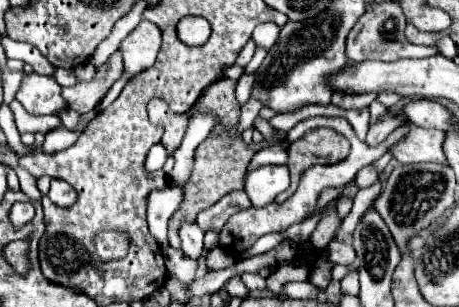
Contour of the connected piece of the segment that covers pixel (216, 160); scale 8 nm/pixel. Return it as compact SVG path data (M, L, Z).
M225 132L221 136L217 136L217 138L213 138L213 140L205 140L203 144L199 144L199 148L195 152L195 168L193 168L193 174L191 174L189 182L183 186L185 188L185 202L181 204L181 208L169 220L169 244L173 248L181 248L181 240L179 240L177 230L179 230L179 226L183 222L193 222L195 216L201 210L213 206L225 194L233 192L233 190L243 190L241 182L243 182L243 176L247 172L249 160L263 146L265 146L265 140L261 144L245 146L243 140L229 140Z

